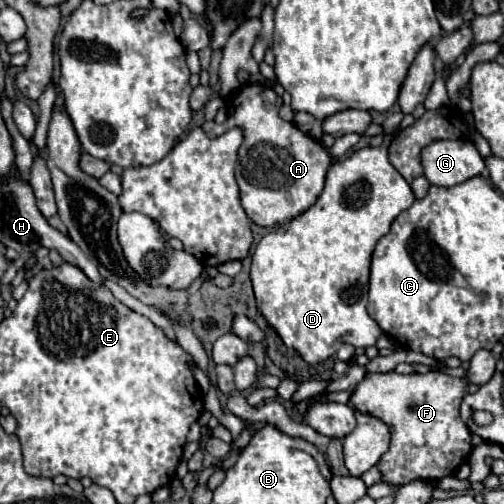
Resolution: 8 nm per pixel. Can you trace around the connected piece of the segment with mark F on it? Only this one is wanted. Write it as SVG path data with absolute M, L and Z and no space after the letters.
M384 372L384 374L366 374L366 378L354 388L352 402L360 412L370 412L372 416L378 416L390 426L392 442L390 450L380 458L378 468L382 472L382 482L402 486L412 480L430 480L438 482L444 476L454 476L462 464L468 462L472 454L472 434L462 424L460 418L460 402L466 394L468 378L454 378L446 376L442 372L428 372L428 374L396 374L396 372Z

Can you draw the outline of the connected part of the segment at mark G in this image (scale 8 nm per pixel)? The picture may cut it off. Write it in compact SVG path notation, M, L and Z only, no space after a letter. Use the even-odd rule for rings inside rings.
M436 140L420 154L424 176L434 186L454 186L472 176L486 174L486 166L476 146L464 140Z

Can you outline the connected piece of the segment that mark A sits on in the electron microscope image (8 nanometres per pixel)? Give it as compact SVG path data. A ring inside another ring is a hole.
M264 84L242 86L228 104L226 122L204 122L202 126L210 138L218 138L218 130L228 128L244 130L244 142L238 148L236 160L236 182L242 208L254 224L270 228L278 222L288 222L316 202L332 158L314 138L278 116L276 92L272 88Z

